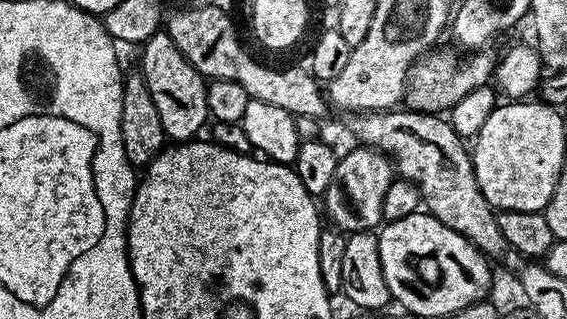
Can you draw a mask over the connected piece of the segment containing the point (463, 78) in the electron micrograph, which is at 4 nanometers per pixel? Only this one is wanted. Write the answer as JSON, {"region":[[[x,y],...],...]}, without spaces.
{"region":[[[434,48],[428,54],[424,54],[410,70],[404,96],[408,109],[422,114],[448,111],[477,86],[486,85],[494,77],[495,58],[485,54],[489,52],[473,52],[465,56],[469,58],[463,59],[456,54],[458,53],[456,49],[453,49],[454,51],[441,49]]]}

